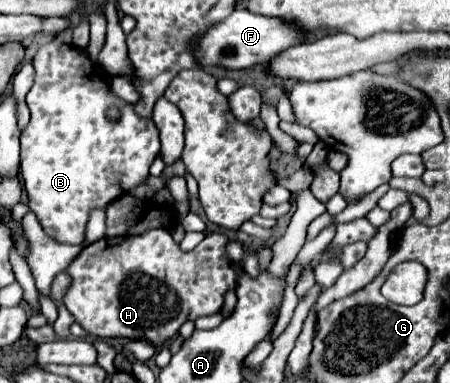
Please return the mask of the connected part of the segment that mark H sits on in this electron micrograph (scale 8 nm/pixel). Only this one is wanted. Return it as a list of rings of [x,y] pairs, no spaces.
[[[150,228],[134,236],[100,238],[88,244],[66,268],[72,282],[64,294],[64,306],[92,336],[140,338],[152,342],[154,346],[162,346],[178,334],[178,328],[186,320],[196,320],[218,312],[224,304],[224,294],[236,286],[236,270],[226,254],[226,242],[228,238],[224,234],[212,232],[206,234],[206,238],[192,252],[182,252],[170,232],[162,228]]]

